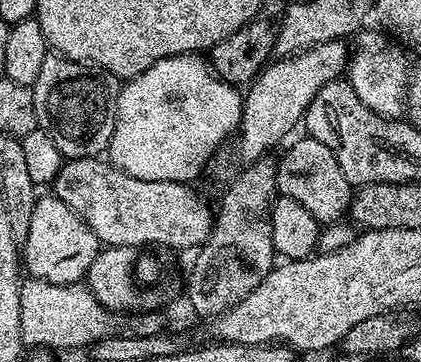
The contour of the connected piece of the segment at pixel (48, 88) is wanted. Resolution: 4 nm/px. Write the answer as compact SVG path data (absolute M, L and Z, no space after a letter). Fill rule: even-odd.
M50 53L33 89L38 126L56 141L56 149L60 149L67 160L93 159L109 148L118 116L120 90L120 80L111 71Z

